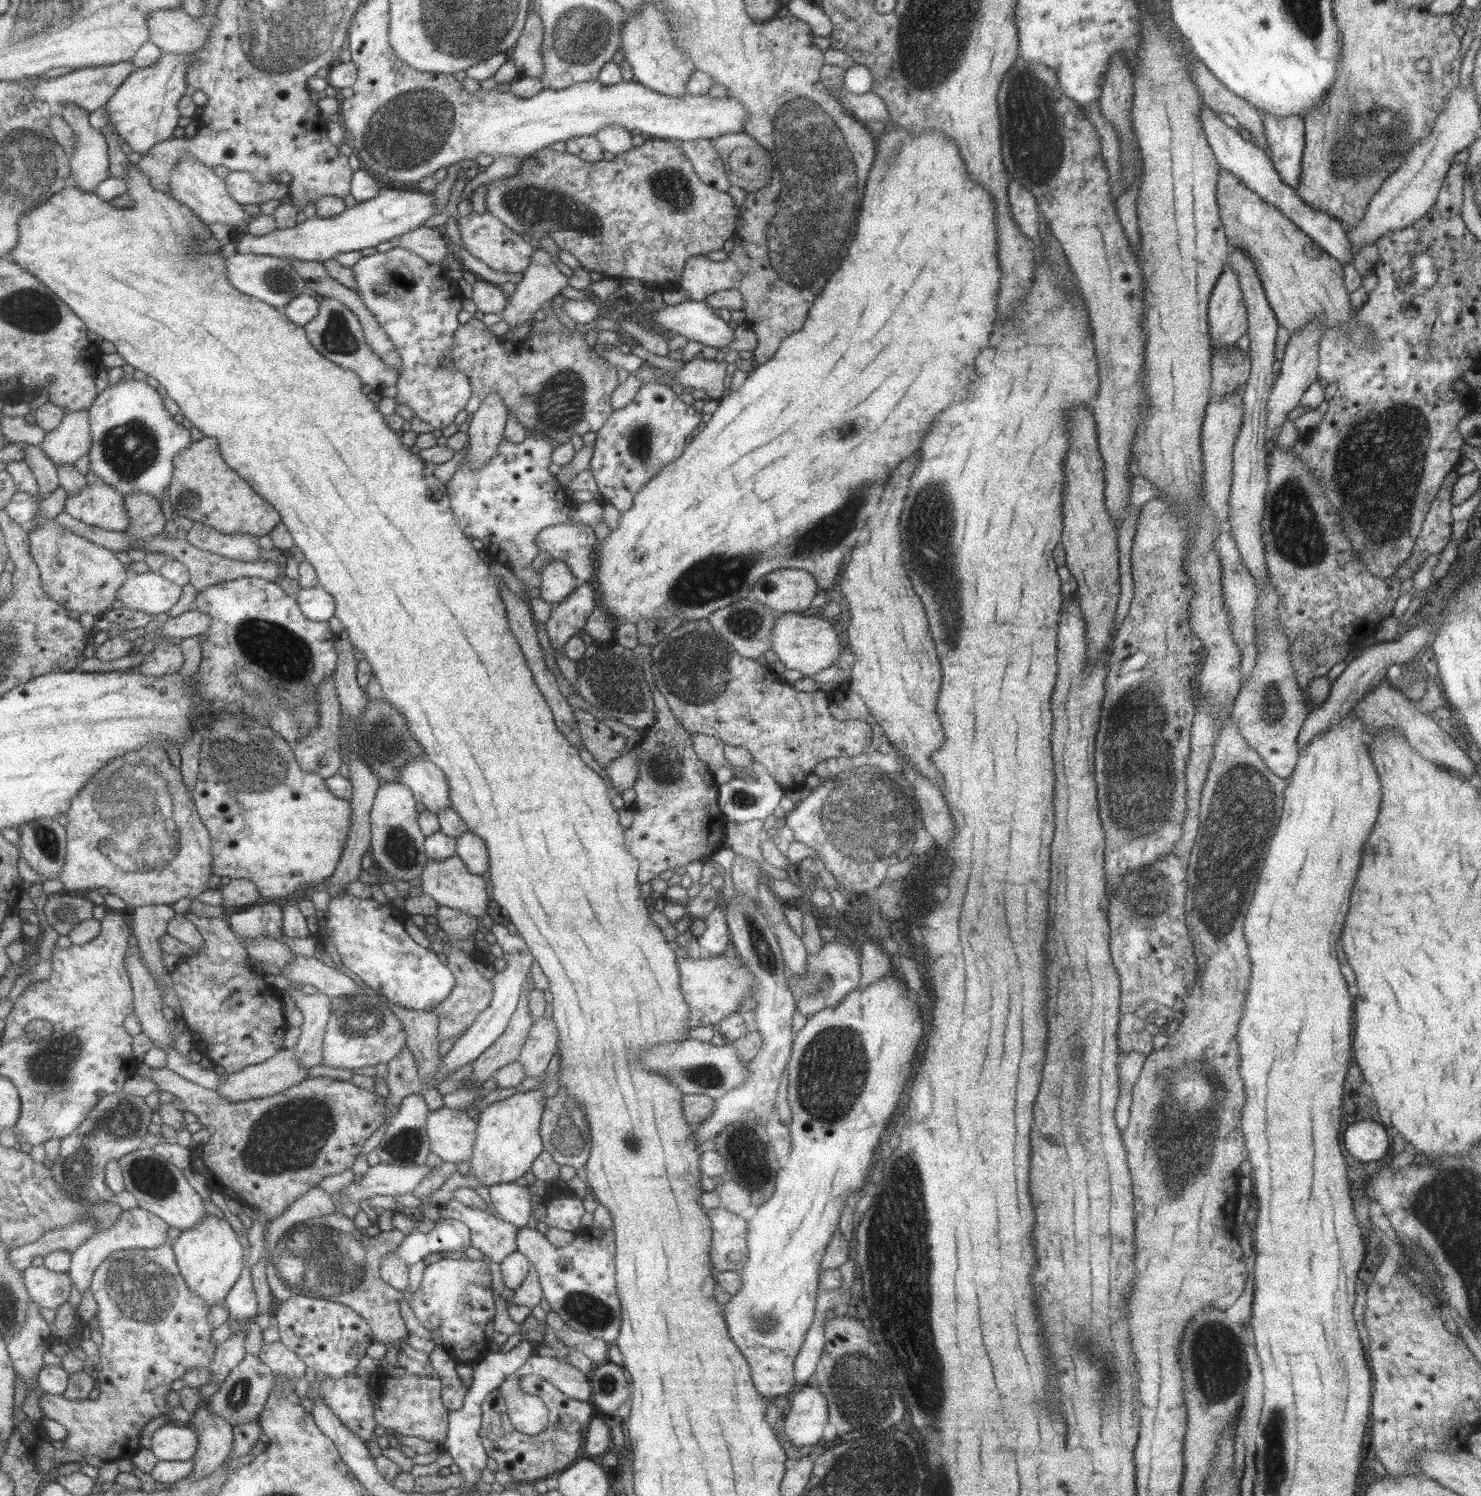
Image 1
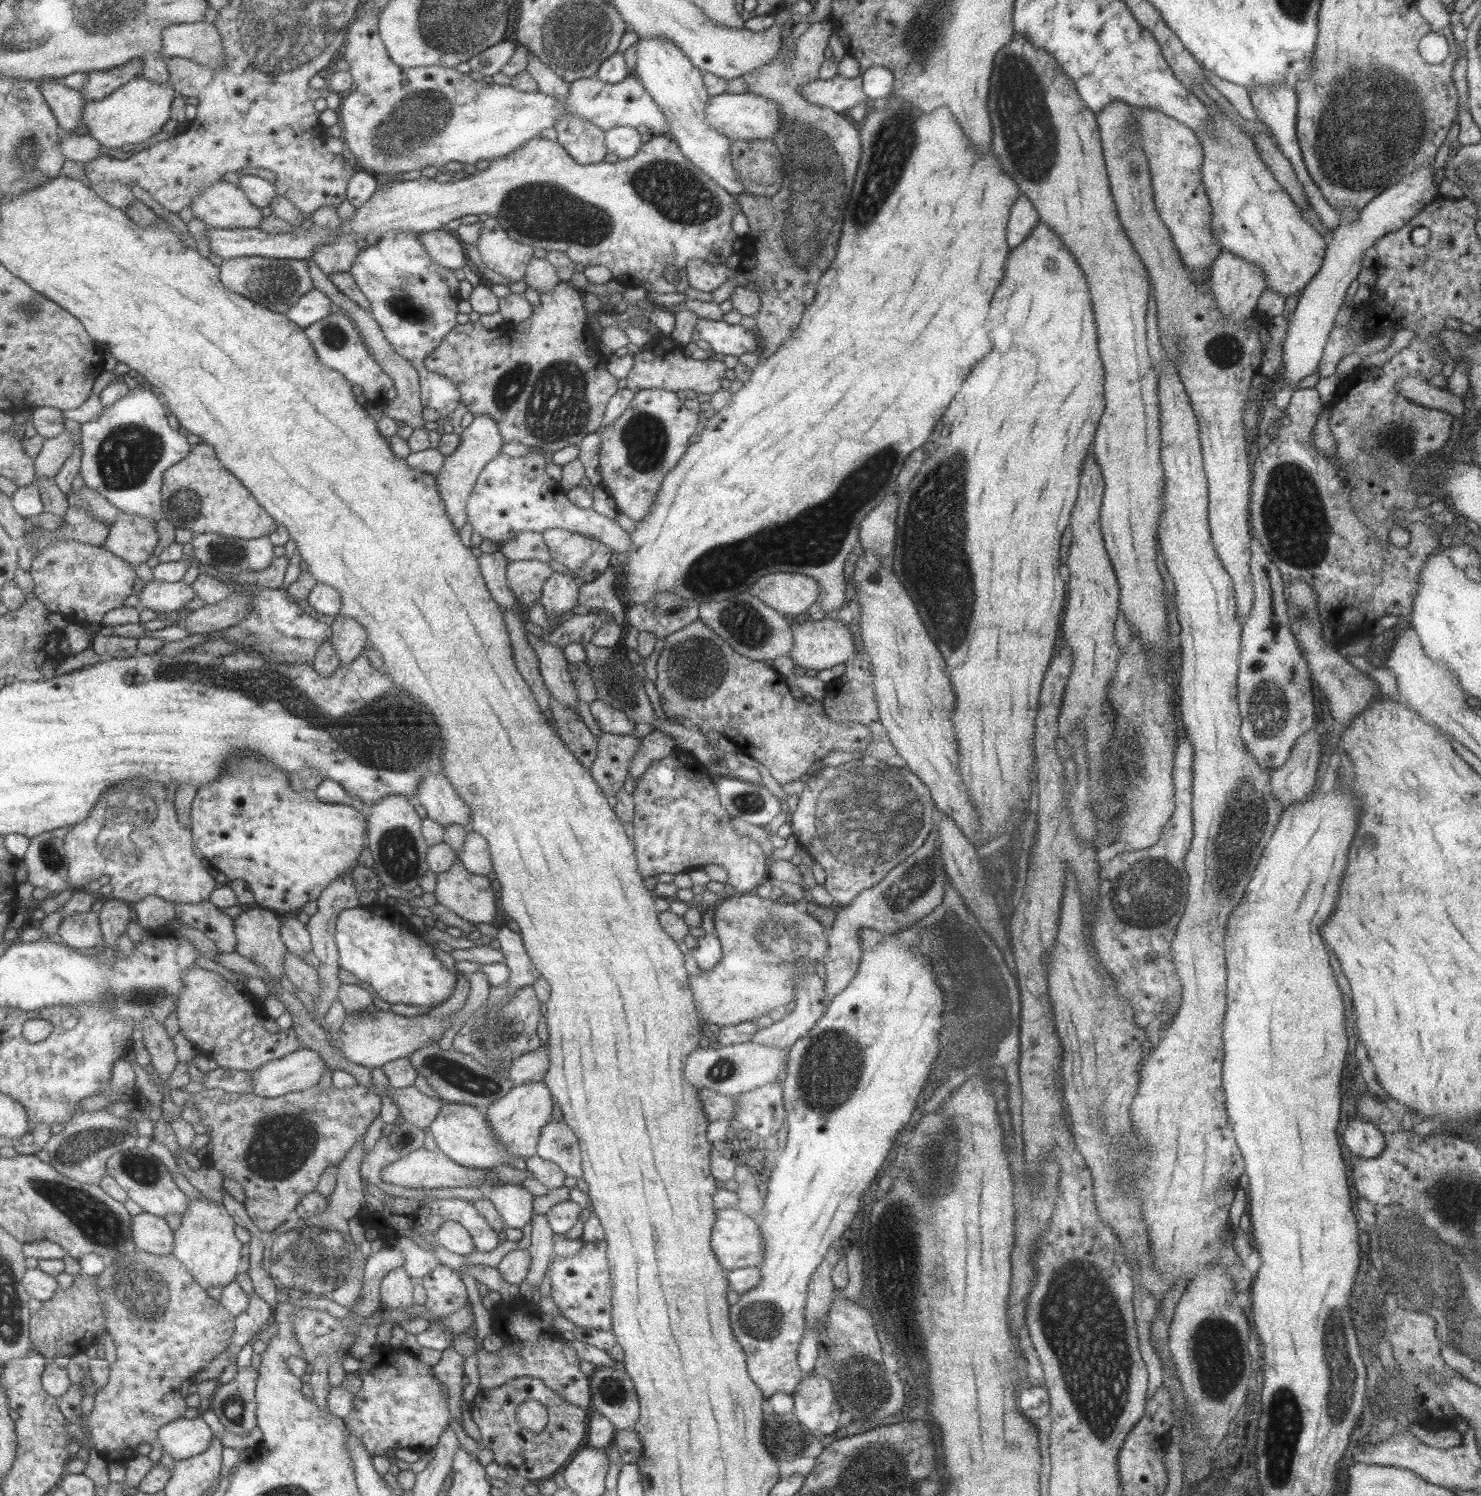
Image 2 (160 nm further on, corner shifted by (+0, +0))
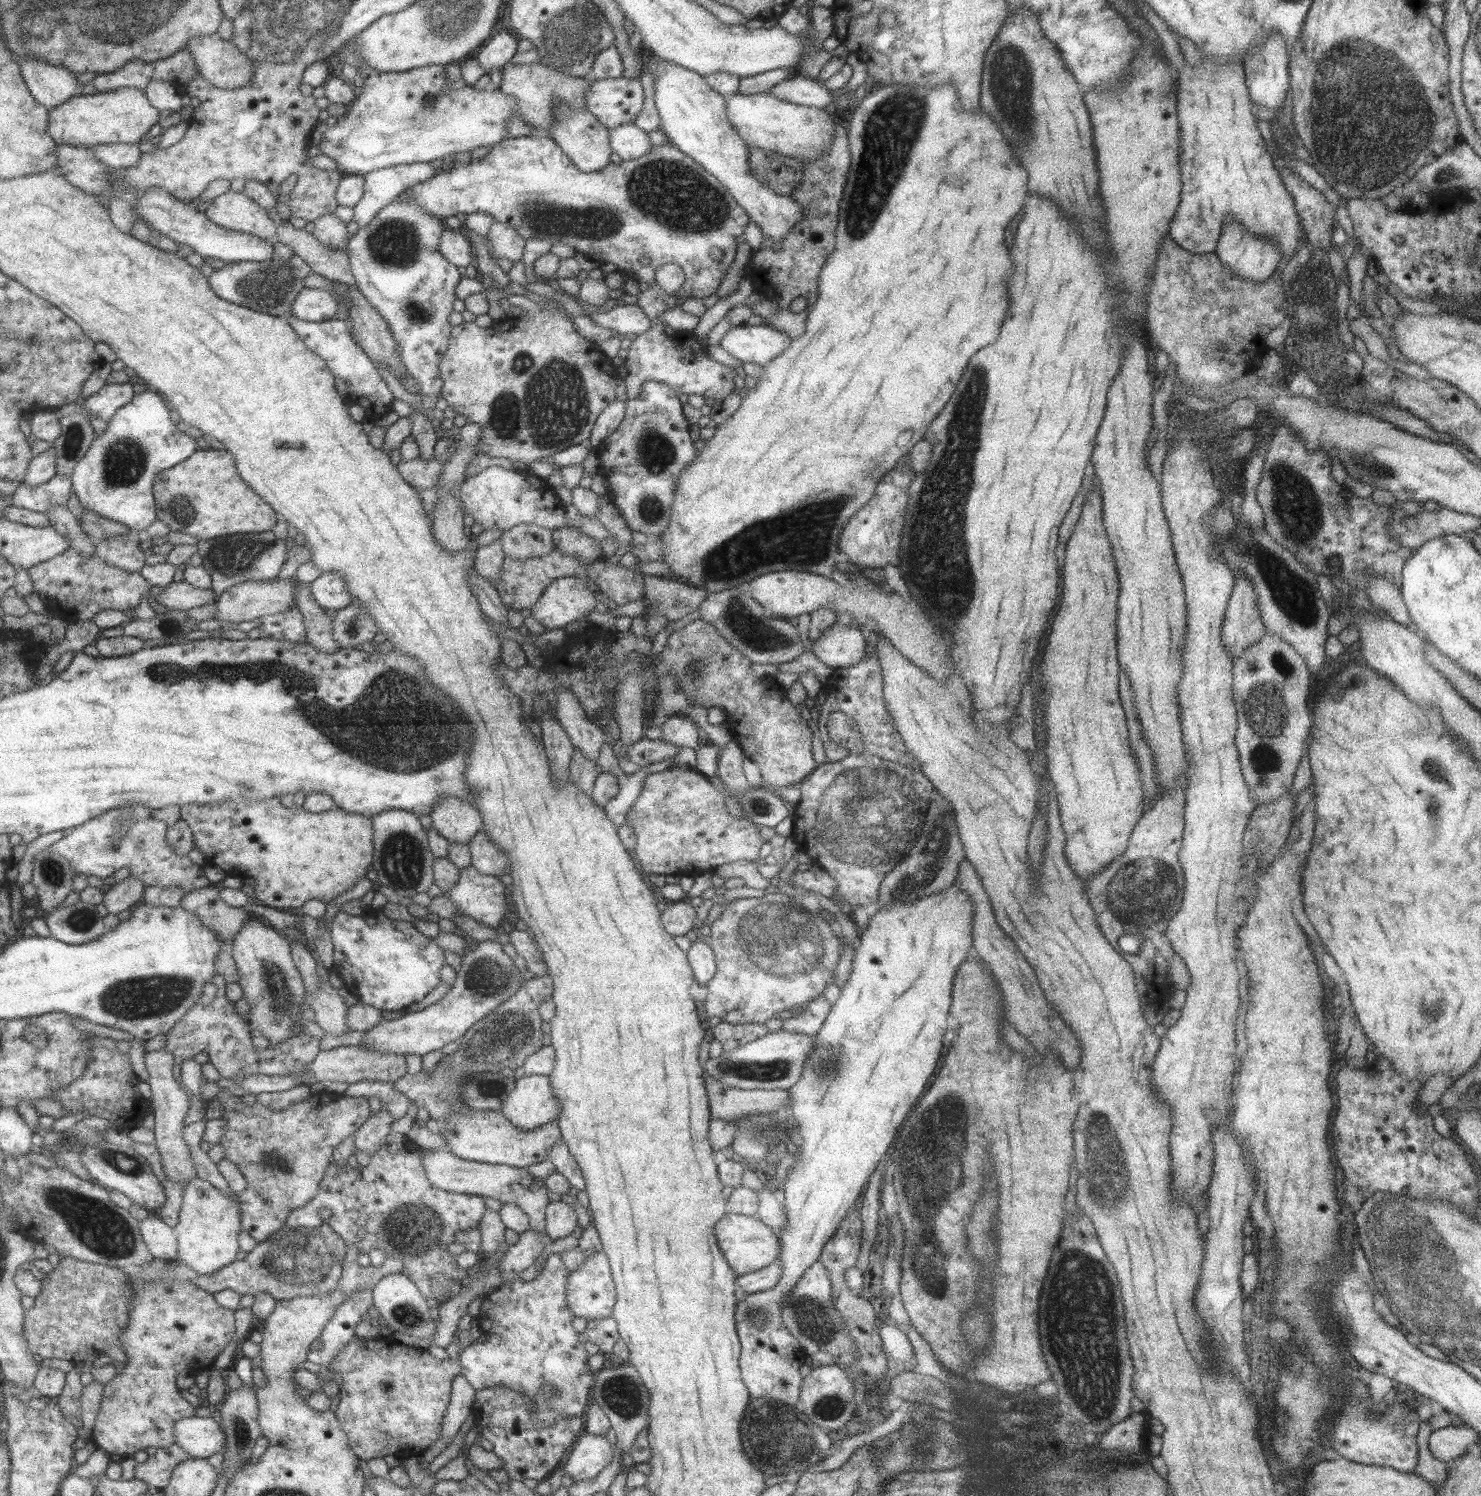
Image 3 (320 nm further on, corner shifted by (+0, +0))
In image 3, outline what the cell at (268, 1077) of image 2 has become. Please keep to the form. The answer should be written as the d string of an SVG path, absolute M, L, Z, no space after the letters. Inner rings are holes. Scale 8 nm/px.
M359 1045L338 1046L330 1050L320 1050L308 1068L296 1076L300 1084L305 1077L313 1079L314 1082L329 1084L331 1082L346 1082L348 1084L360 1080L378 1080L379 1082L393 1082L405 1074L405 1056L395 1053L382 1053L364 1049Z

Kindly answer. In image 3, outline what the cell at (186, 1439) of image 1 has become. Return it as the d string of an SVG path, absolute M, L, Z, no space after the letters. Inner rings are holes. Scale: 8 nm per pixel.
M193 1416L176 1424L176 1440L194 1458L209 1458L222 1452L227 1444L227 1435L222 1423L215 1418Z

